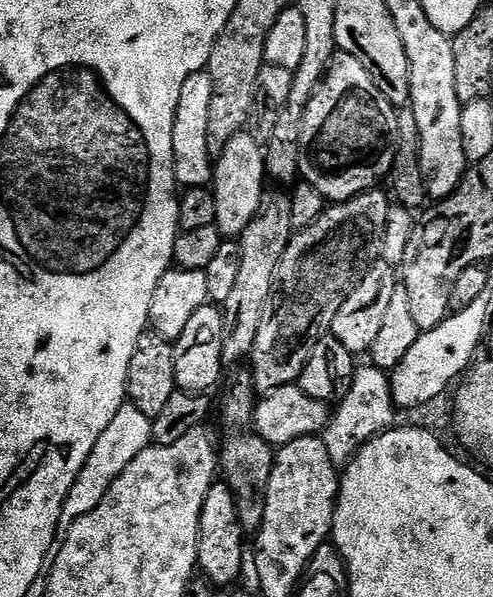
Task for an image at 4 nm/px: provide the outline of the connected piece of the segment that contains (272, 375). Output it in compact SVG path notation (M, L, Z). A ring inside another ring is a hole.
M375 187L347 201L331 204L322 212L320 219L316 219L316 223L297 230L291 236L274 276L272 291L264 307L264 319L260 319L260 331L256 334L254 350L248 358L249 364L254 364L252 376L254 388L259 394L272 393L280 387L297 382L308 359L312 359L316 343L320 343L320 339L330 333L330 325L336 319L340 307L344 307L348 295L352 295L352 291L356 291L361 283L363 272L381 258L382 240L392 201L380 190L381 188Z

